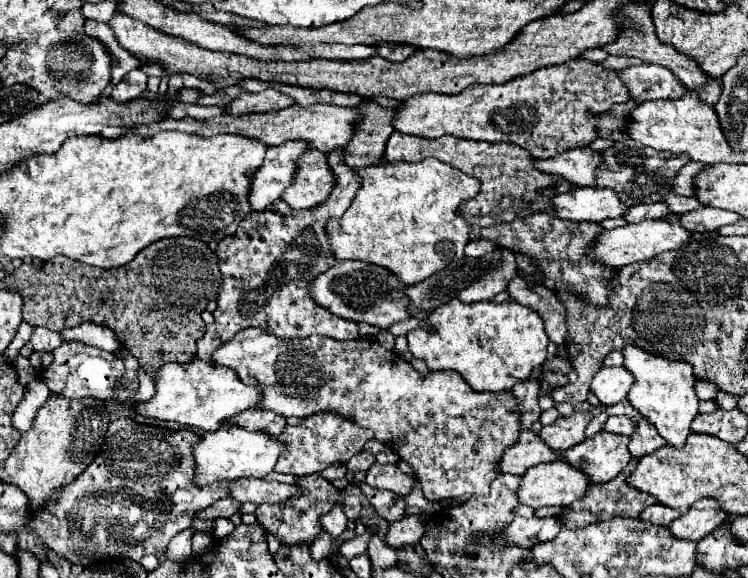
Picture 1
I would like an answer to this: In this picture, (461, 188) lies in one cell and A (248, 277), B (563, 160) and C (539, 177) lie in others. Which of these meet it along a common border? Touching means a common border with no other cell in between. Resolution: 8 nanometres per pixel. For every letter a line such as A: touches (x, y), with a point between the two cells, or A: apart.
A: touches (341, 216)
B: apart
C: touches (452, 166)

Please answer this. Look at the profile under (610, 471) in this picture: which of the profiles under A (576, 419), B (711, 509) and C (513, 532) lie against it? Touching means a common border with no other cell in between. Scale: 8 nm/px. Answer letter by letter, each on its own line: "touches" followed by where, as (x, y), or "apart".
A: touches (574, 445)
B: apart
C: apart

